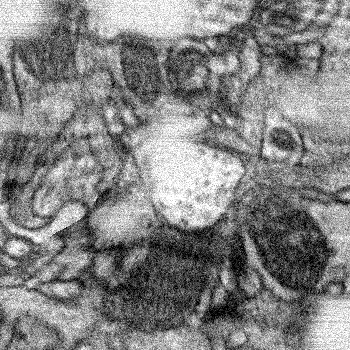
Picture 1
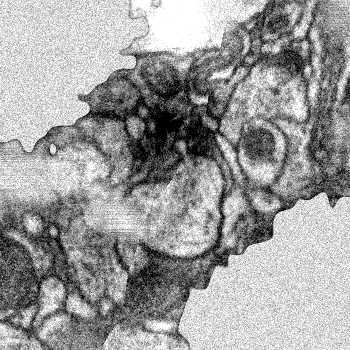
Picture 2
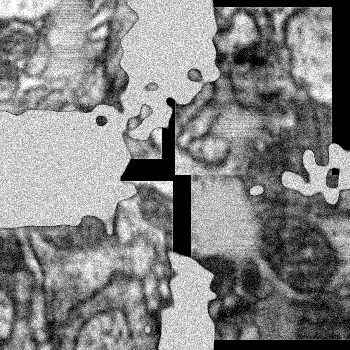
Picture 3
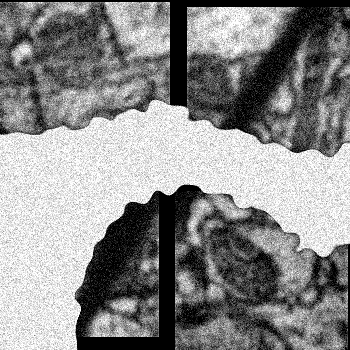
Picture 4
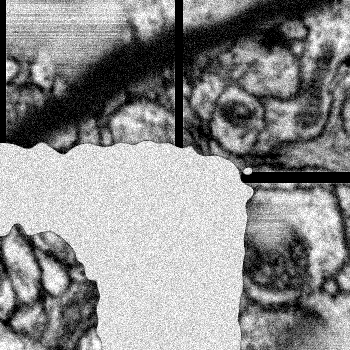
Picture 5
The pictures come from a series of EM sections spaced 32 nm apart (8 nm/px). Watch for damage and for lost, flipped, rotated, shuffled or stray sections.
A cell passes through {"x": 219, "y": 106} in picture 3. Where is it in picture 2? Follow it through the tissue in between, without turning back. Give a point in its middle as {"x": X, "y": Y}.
{"x": 53, "y": 293}

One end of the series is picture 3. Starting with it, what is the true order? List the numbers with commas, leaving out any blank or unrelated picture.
3, 1, 5, 4, 2

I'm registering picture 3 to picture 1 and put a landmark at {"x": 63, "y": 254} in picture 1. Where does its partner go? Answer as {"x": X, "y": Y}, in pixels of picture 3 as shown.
{"x": 214, "y": 101}

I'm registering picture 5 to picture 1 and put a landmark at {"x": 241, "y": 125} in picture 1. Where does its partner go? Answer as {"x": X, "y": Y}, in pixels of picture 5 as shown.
{"x": 190, "y": 92}

